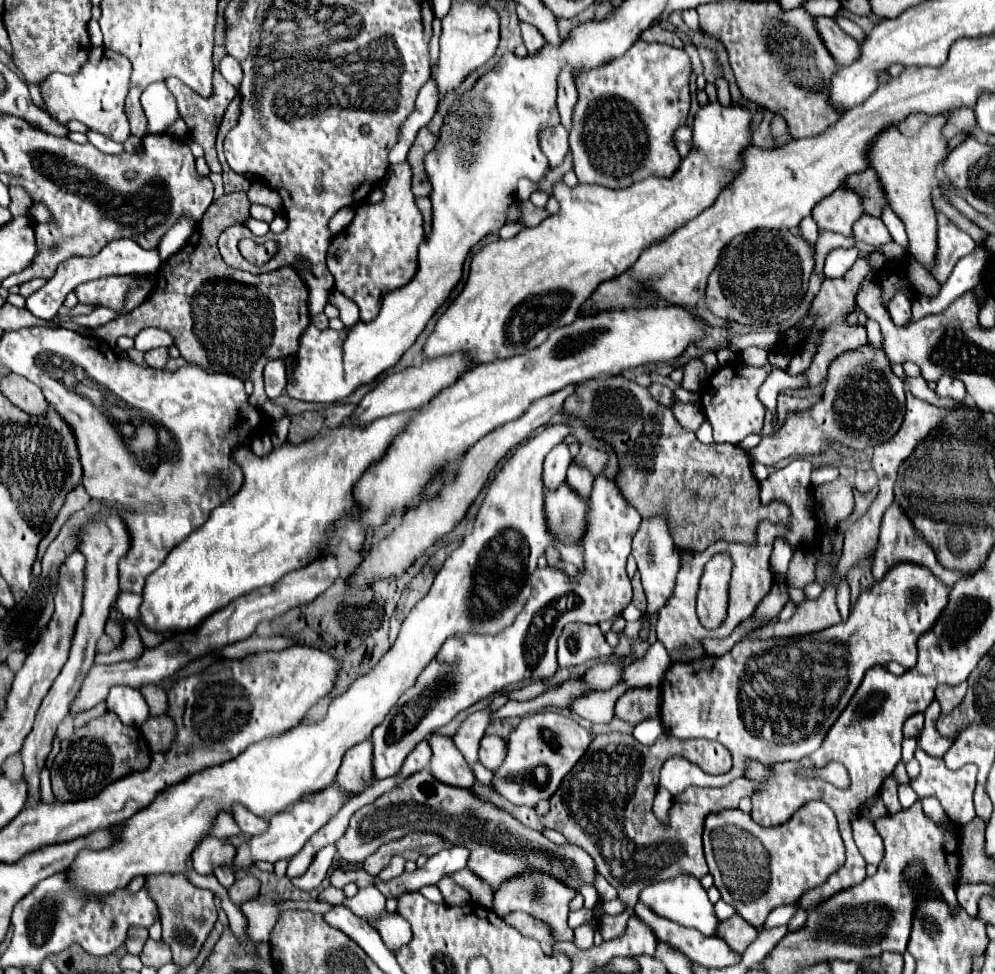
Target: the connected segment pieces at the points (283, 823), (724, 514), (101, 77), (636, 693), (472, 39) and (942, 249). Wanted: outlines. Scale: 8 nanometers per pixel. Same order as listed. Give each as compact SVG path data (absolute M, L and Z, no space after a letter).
M330 785L326 787L324 791L316 793L314 795L316 799L312 803L306 803L306 801L300 801L296 805L292 805L290 809L282 811L282 813L276 813L270 821L268 821L268 829L256 837L252 837L250 841L242 843L238 847L238 855L236 855L236 869L238 867L250 867L254 861L278 861L278 859L290 859L294 853L298 853L304 843L308 841L310 835L314 835L322 825L328 823L328 819L332 815L336 815L336 811L348 801L350 795L346 795L340 787L336 785Z
M616 375L616 377L600 377L576 387L576 391L564 401L562 413L570 419L584 421L596 439L604 439L610 443L612 451L620 459L620 469L616 475L616 485L624 499L640 511L640 515L654 515L660 509L666 509L672 519L672 535L678 549L704 551L718 539L730 543L752 543L752 535L756 531L756 523L766 517L766 509L760 503L760 483L752 475L750 455L738 445L704 445L696 439L692 431L684 431L684 427L674 419L672 411L654 401L646 387Z
M96 47L92 49L90 61L80 75L68 77L62 73L52 73L40 83L40 95L44 101L42 109L62 125L80 121L114 141L126 141L130 137L130 123L124 113L124 101L128 95L130 71L128 59L124 59L120 53L108 51L106 47Z
M632 687L616 701L616 715L632 725L660 715L660 687Z
M454 3L450 13L442 19L440 35L440 57L436 67L432 67L432 79L438 89L438 103L446 99L448 93L460 89L464 79L492 59L498 47L498 13L490 7L476 7L474 3Z
M938 213L938 259L932 267L932 275L944 283L952 273L956 261L972 253L976 243L970 235L960 231L944 213Z

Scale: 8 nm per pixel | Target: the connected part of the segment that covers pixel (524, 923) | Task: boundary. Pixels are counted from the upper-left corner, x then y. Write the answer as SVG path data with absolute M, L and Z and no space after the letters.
M516 911L516 915L512 913L512 915L504 917L504 921L512 923L512 927L520 929L522 935L538 939L540 945L544 947L544 953L552 953L554 939L550 937L550 931L548 931L548 927L544 927L544 923L536 923L536 919L532 919L530 915L524 915L522 911Z

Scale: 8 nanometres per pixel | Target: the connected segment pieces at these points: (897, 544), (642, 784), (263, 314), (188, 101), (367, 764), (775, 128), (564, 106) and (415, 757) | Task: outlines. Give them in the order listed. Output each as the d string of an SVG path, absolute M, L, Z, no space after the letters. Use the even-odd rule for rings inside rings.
M892 503L892 507L884 513L884 519L882 519L880 541L878 541L878 547L876 547L876 553L874 553L874 567L872 567L874 579L880 579L880 575L884 575L884 571L888 571L888 567L892 567L892 563L900 563L900 561L914 561L914 563L920 563L920 565L932 569L932 573L944 585L950 585L950 587L952 587L952 583L966 579L970 575L970 573L964 573L964 571L952 571L952 569L942 567L936 559L936 553L932 551L932 545L916 531L912 519L904 513L904 509L898 503Z
M606 733L596 735L584 757L560 783L558 791L550 799L550 811L538 817L534 809L524 805L512 805L492 785L474 783L476 793L488 793L488 801L504 807L516 815L526 827L542 831L544 827L560 831L570 843L582 847L596 861L598 873L618 891L618 897L626 903L626 911L632 915L636 895L656 883L674 879L678 875L694 875L702 879L708 875L708 865L702 853L702 827L708 813L720 812L724 807L738 807L742 797L750 797L758 787L750 779L734 779L724 787L690 787L682 795L674 797L670 809L670 825L664 829L652 813L652 801L658 785L658 771L662 763L674 755L680 755L696 763L708 773L726 773L732 767L730 751L710 739L680 741L662 733L654 745L642 745L634 735Z
M236 191L236 193L222 195L220 199L216 199L206 209L202 223L190 235L188 243L174 257L170 257L166 263L162 263L162 267L158 271L156 291L152 291L152 295L142 305L138 305L134 311L118 315L110 323L96 327L94 335L106 343L114 343L120 335L136 337L138 325L156 325L160 329L166 329L168 333L172 333L174 345L180 349L180 357L186 359L188 363L196 363L204 369L212 367L212 371L228 373L228 375L234 375L242 381L250 379L254 383L254 393L249 396L248 401L252 407L262 409L266 403L262 369L264 369L266 361L278 359L278 357L288 357L288 355L294 355L298 351L298 335L302 335L304 329L310 325L310 311L308 311L308 287L304 285L304 281L300 279L300 275L296 275L296 271L292 267L282 267L282 269L276 269L272 273L268 271L268 273L252 275L252 273L234 269L234 267L224 263L224 259L218 251L218 237L230 225L248 221L250 219L250 205L252 203L244 191ZM206 309L210 309L208 347L200 335L200 329L196 327L202 321L200 319L202 313L198 313L198 311L206 311Z
M214 75L214 95L206 99L206 97L198 95L196 91L192 91L190 87L186 87L184 83L175 77L171 77L165 82L167 88L172 95L176 97L176 101L178 101L178 111L180 111L182 119L186 121L186 125L188 125L188 129L190 129L190 137L204 147L204 157L206 157L206 163L208 163L210 171L222 173L222 166L218 157L216 157L216 133L218 133L218 127L220 127L220 123L222 123L222 117L224 117L226 107L230 105L230 101L232 101L234 95L236 95L234 87L228 85L222 75Z
M360 743L352 749L346 751L342 765L338 769L336 775L336 783L348 791L348 793L362 793L370 787L370 783L374 783L374 771L372 771L372 743Z
M774 117L772 121L772 135L776 139L776 145L784 145L788 139L790 139L790 131L788 131L788 125L782 117Z
M566 65L564 71L560 71L560 75L558 75L558 111L560 111L560 117L562 117L562 125L566 129L570 129L572 107L574 107L576 99L578 99L576 87L574 87L574 81L572 81L572 75L570 75L570 67Z
M422 741L420 745L416 745L416 749L404 761L404 765L400 769L400 777L408 777L408 775L414 775L422 769L428 769L430 767L430 757L432 757L430 745L428 745L428 741Z

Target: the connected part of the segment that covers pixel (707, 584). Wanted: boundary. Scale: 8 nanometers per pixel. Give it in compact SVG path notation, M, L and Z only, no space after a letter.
M726 553L716 555L704 567L698 591L698 617L700 623L706 627L716 627L726 618L730 573L732 561Z

